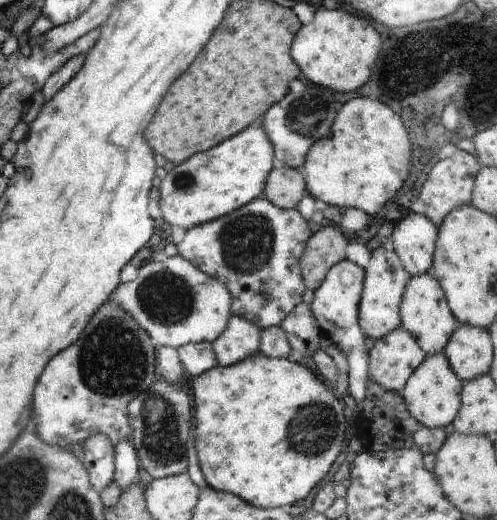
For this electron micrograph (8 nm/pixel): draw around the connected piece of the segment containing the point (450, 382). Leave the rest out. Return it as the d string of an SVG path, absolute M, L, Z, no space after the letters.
M444 353L427 355L408 378L402 392L407 410L423 427L449 426L461 406L462 383L452 371Z

